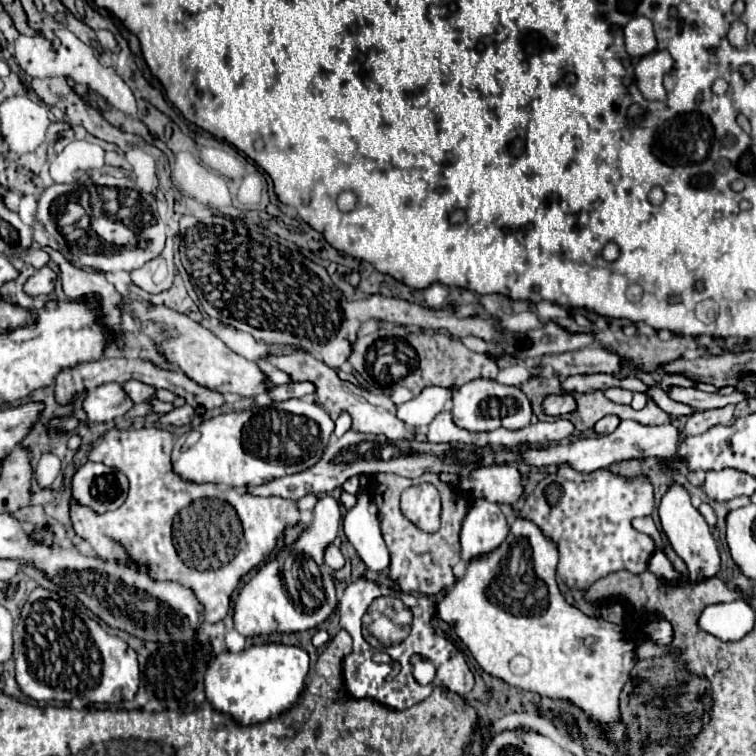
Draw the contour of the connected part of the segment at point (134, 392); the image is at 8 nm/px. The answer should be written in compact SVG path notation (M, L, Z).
M127 381L127 383L123 383L123 389L127 391L127 395L133 399L133 403L147 403L147 401L151 401L153 399L153 395L155 395L155 387L151 387L151 385L145 385L145 383L141 383L141 381Z

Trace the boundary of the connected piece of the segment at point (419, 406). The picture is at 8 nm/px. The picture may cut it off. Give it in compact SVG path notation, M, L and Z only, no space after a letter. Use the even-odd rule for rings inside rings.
M425 387L417 397L411 401L403 403L397 407L397 417L407 425L407 427L425 427L429 425L435 415L439 415L451 399L451 389L445 387Z

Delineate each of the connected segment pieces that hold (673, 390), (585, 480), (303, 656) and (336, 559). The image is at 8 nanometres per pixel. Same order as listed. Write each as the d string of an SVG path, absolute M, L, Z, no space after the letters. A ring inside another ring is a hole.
M669 387L667 395L673 401L685 403L689 407L695 409L715 409L715 407L723 407L727 403L739 403L741 399L749 397L745 393L735 393L735 395L719 395L719 393L703 393L697 387Z
M561 463L557 467L557 473L547 475L531 495L525 497L525 505L521 509L521 517L533 521L535 525L541 527L541 531L551 537L557 547L559 547L559 565L557 565L557 575L569 589L589 589L597 579L607 577L609 573L615 571L631 571L631 573L643 573L647 569L647 559L655 553L655 541L633 529L631 521L635 517L645 517L651 515L653 511L653 485L647 481L647 477L633 477L625 479L619 473L613 473L609 469L599 469L593 473L579 473L571 465ZM547 487L559 487L563 495L559 495L559 503L547 503Z
M279 643L253 645L241 653L221 653L205 675L205 695L215 711L231 715L239 725L255 725L275 719L291 709L305 685L309 671L309 655L301 647Z
M333 543L327 545L327 549L325 549L325 563L327 563L331 569L341 569L341 567L345 565L345 559L343 559L341 551L339 551Z

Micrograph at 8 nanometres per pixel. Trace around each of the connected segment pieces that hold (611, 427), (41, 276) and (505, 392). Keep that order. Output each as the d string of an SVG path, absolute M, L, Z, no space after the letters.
M607 415L607 417L601 417L597 423L595 423L595 433L599 435L609 435L611 431L615 431L615 427L619 425L619 417L615 415Z
M43 267L33 277L27 279L25 293L31 295L31 297L49 295L55 289L55 281L57 281L57 273L51 267Z
M473 379L453 389L453 419L467 431L493 431L497 423L505 429L523 429L531 423L531 403L519 387L501 385L491 379Z

